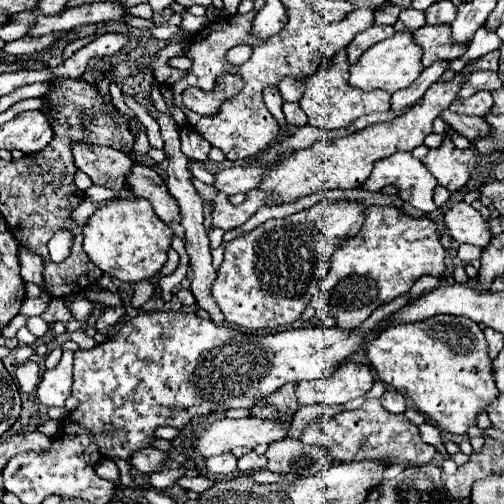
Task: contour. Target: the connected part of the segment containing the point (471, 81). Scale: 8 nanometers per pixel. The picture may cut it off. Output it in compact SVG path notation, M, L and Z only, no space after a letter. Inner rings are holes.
M474 71L474 73L470 73L470 77L468 77L468 81L464 81L464 85L462 85L462 89L460 89L460 97L470 97L470 95L474 95L474 93L478 93L478 91L496 91L496 89L500 89L502 85L500 85L500 79L498 79L498 73L494 73L494 71Z

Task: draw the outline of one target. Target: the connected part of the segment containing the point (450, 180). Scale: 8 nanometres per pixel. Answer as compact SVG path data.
M446 135L444 143L438 149L430 149L422 163L436 177L438 185L454 193L468 183L470 173L476 167L476 153L470 149L456 149Z

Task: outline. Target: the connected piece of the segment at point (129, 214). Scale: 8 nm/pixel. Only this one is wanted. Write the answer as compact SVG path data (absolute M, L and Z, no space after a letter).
M110 199L108 205L98 209L84 225L84 251L90 261L110 277L124 283L138 283L160 273L168 261L172 237L172 229L156 217L146 199Z

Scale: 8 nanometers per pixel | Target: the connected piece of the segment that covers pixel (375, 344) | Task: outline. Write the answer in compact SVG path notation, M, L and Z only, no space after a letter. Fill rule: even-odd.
M440 315L416 325L392 325L368 341L366 355L380 381L404 393L408 399L412 399L418 411L430 417L440 429L454 435L466 435L468 429L476 425L478 415L484 413L488 405L500 395L492 375L492 359L488 357L488 343L484 339L484 333L474 321L468 321L466 317Z

